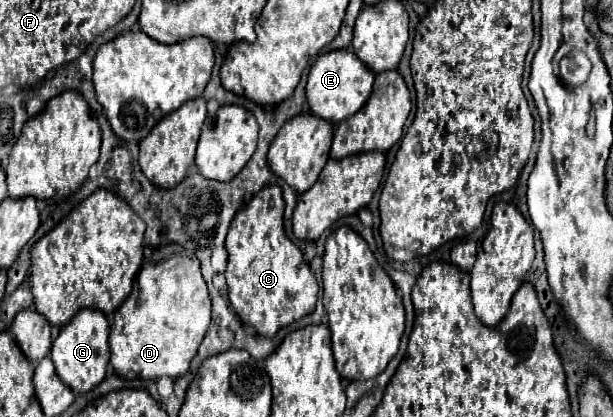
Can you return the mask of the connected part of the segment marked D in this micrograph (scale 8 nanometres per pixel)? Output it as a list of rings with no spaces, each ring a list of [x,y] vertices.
[[[168,244],[158,248],[150,258],[146,258],[136,278],[134,290],[114,314],[114,324],[110,328],[110,352],[112,352],[110,364],[114,366],[116,374],[128,380],[134,380],[134,378],[156,380],[162,376],[168,376],[174,380],[178,376],[184,376],[210,324],[210,306],[212,304],[208,298],[206,282],[200,274],[198,258],[194,258],[194,254],[190,254],[182,246]]]

